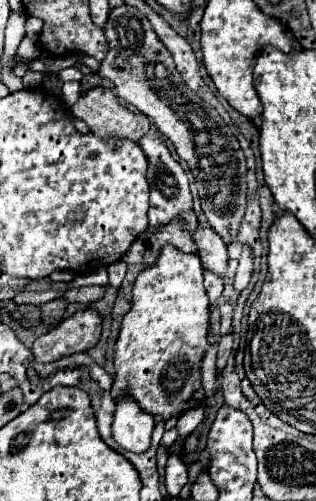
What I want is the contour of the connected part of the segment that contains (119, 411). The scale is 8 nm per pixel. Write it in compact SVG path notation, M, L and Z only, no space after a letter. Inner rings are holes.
M126 395L116 399L112 437L122 449L144 453L144 449L148 449L150 445L152 429L154 429L154 417L142 411L132 397Z

